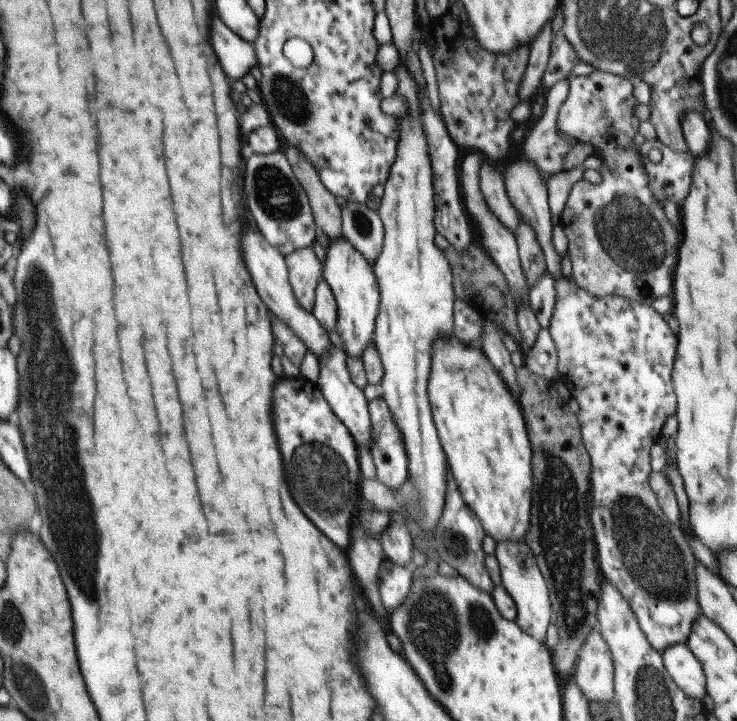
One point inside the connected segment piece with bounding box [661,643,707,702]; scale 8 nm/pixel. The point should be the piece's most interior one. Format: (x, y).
(684, 668)

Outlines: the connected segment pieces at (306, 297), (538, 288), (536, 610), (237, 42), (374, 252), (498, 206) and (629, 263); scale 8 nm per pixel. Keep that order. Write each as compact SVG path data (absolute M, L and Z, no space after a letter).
M312 246L298 249L284 257L293 293L300 306L311 312L317 284L323 278L323 262L316 257Z
M547 270L545 275L529 290L529 303L541 328L549 328L551 316L555 309L554 283L554 276Z
M524 541L496 542L495 556L501 570L501 584L514 599L517 608L516 624L526 634L544 643L552 616L551 598L534 553Z
M218 18L212 20L210 42L212 42L212 48L216 50L216 56L224 72L232 80L244 78L244 74L257 65L257 54L253 43L244 42Z
M347 202L341 209L342 234L371 265L383 249L384 229L378 210Z
M484 160L481 164L479 185L490 210L514 235L519 224L519 212L508 196L503 175L492 162Z
M596 69L586 76L570 77L569 93L557 116L558 131L572 136L580 143L593 146L595 155L603 162L601 181L590 184L580 179L570 191L560 224L569 240L567 254L572 259L571 276L580 288L598 298L618 295L651 305L656 298L670 296L678 258L676 230L666 218L662 204L649 187L649 176L632 139L639 132L641 120L635 115L638 100L632 93L632 83L625 76Z

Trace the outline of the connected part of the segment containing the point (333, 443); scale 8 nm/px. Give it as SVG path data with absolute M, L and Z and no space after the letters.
M303 376L290 377L276 384L274 424L280 440L288 486L296 504L334 544L338 544L340 548L348 548L350 531L361 503L364 502L360 491L362 474L358 448L353 436L330 408L317 383L312 383Z

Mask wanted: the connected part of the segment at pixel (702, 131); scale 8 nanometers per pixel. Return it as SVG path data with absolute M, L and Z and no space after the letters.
M684 111L681 114L681 125L688 150L694 157L707 153L710 142L710 124L704 121L701 112Z

